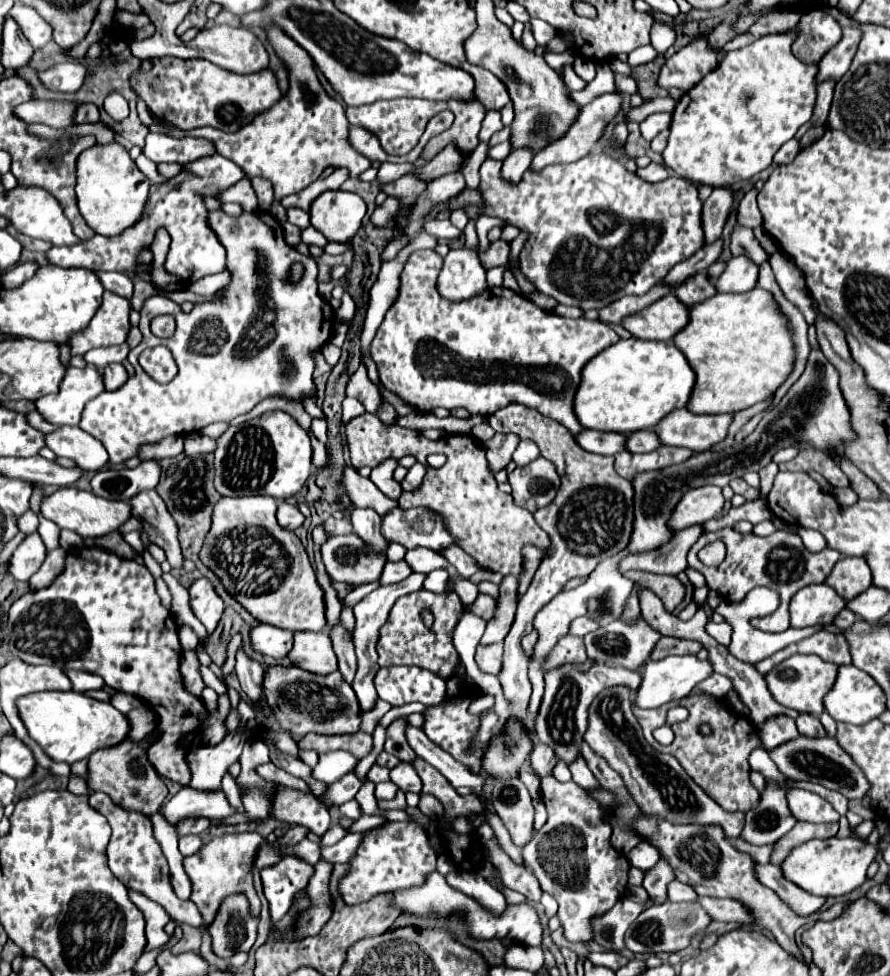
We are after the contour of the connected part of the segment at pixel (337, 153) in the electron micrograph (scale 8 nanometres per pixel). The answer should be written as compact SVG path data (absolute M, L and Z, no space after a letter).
M267 25L265 33L267 33L269 45L273 47L275 55L283 61L289 73L289 89L273 107L259 113L251 123L247 123L235 133L223 133L213 127L199 127L193 131L181 131L181 129L167 131L161 125L153 125L151 131L167 133L173 137L185 137L185 135L205 137L211 143L215 143L217 151L223 157L237 163L247 177L269 179L275 189L275 201L269 213L275 215L277 223L283 225L287 223L287 209L281 205L283 197L303 191L309 183L319 179L329 165L347 167L351 171L351 177L359 179L359 175L371 167L371 161L351 151L351 145L347 143L349 125L347 125L345 109L323 89L311 55L307 55L307 51L299 47L299 43L295 43L289 35L285 35L281 27Z

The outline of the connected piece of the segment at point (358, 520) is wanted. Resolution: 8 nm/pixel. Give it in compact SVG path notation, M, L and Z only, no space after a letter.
M355 509L351 515L351 523L353 523L353 531L367 543L371 545L375 551L385 551L387 549L387 541L383 539L381 531L379 531L379 523L381 517L377 511L371 509Z

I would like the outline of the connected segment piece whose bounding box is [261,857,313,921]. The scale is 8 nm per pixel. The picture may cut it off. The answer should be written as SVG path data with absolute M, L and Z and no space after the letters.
M283 857L275 867L265 867L261 871L263 891L269 901L271 921L279 921L291 907L293 895L305 889L313 867L297 857Z

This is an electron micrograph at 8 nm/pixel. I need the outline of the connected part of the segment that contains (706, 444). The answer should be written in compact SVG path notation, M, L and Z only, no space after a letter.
M679 409L665 415L663 423L655 427L655 433L663 445L687 447L699 453L723 441L729 423L731 415L695 415L687 409Z

